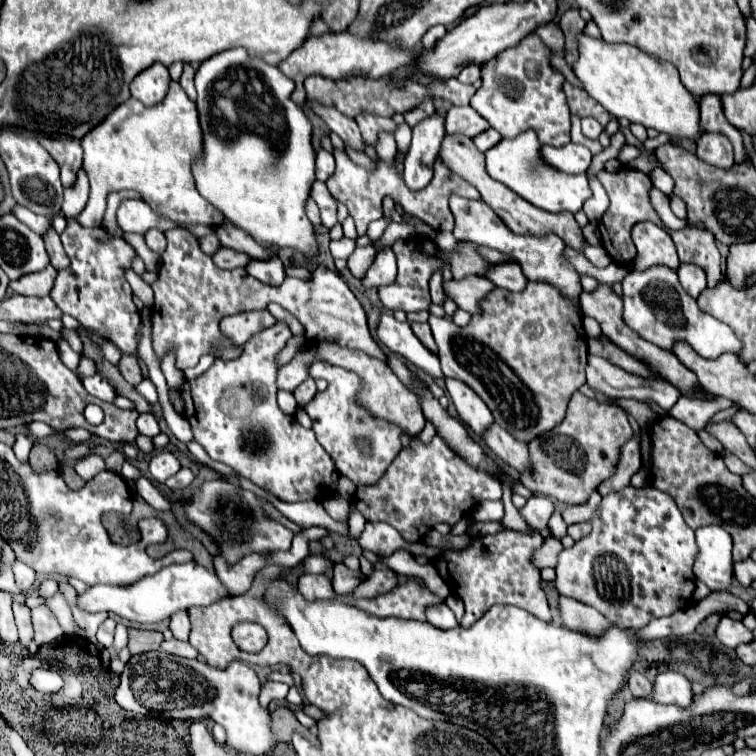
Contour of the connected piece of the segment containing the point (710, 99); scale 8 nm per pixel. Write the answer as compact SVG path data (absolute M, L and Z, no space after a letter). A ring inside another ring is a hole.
M706 94L700 100L700 128L704 132L720 132L726 134L734 146L734 158L736 164L744 164L746 150L742 144L742 134L724 118L720 100L716 94Z

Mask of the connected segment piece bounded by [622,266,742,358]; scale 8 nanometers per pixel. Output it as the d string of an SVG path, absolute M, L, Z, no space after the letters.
M652 266L644 272L630 272L622 282L622 300L624 322L644 340L664 350L672 350L672 346L680 340L690 344L702 358L718 358L724 352L740 354L742 350L742 342L736 338L736 334L720 320L702 312L696 300L684 294L676 272L666 266Z

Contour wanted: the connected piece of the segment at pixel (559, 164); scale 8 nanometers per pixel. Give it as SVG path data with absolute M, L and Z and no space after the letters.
M568 142L560 148L546 144L540 148L540 154L542 154L544 164L548 164L550 168L560 170L564 174L582 174L582 172L586 172L586 168L592 162L590 150L586 146L574 144L574 142Z

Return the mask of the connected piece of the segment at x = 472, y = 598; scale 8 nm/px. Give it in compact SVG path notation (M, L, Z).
M504 530L494 536L474 538L472 544L462 552L446 552L438 558L436 568L444 576L448 588L462 598L466 606L466 614L462 618L462 626L472 626L484 612L494 604L512 604L540 620L550 622L550 608L546 602L546 594L540 588L540 570L530 562L536 548L542 544L542 534L538 530L526 534L516 530Z

